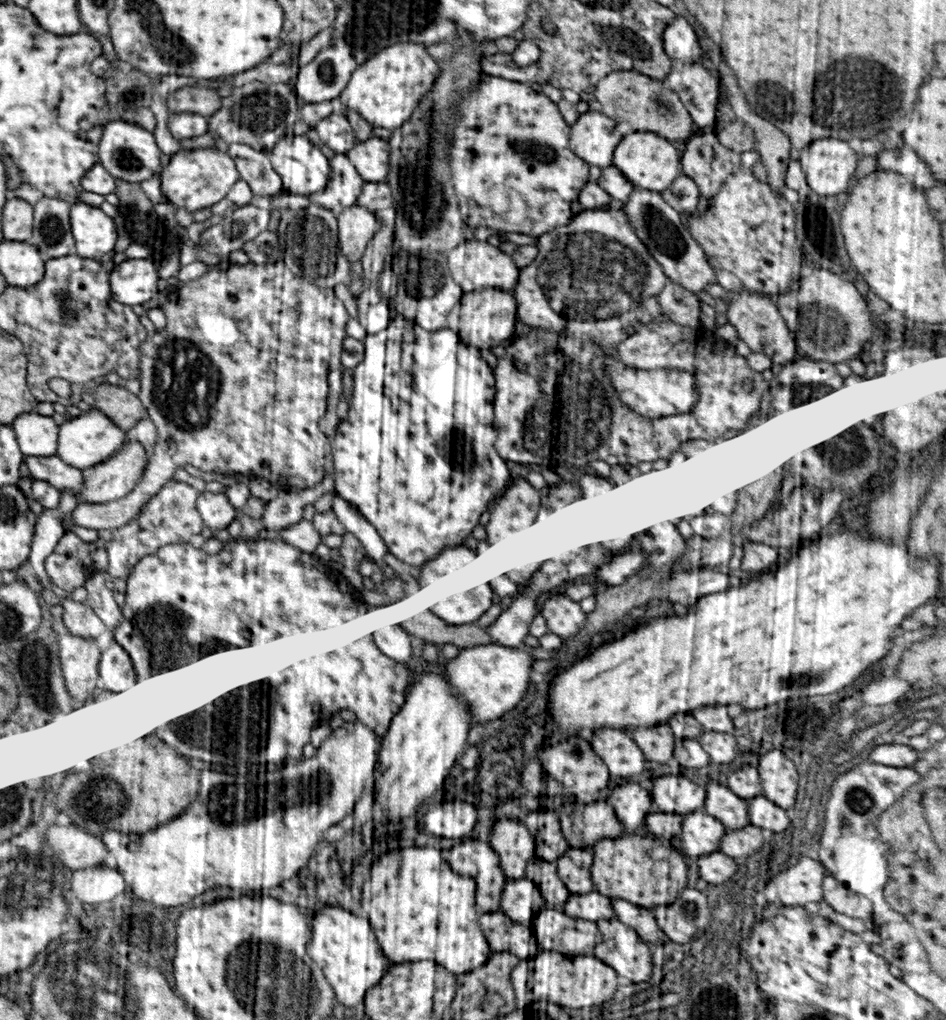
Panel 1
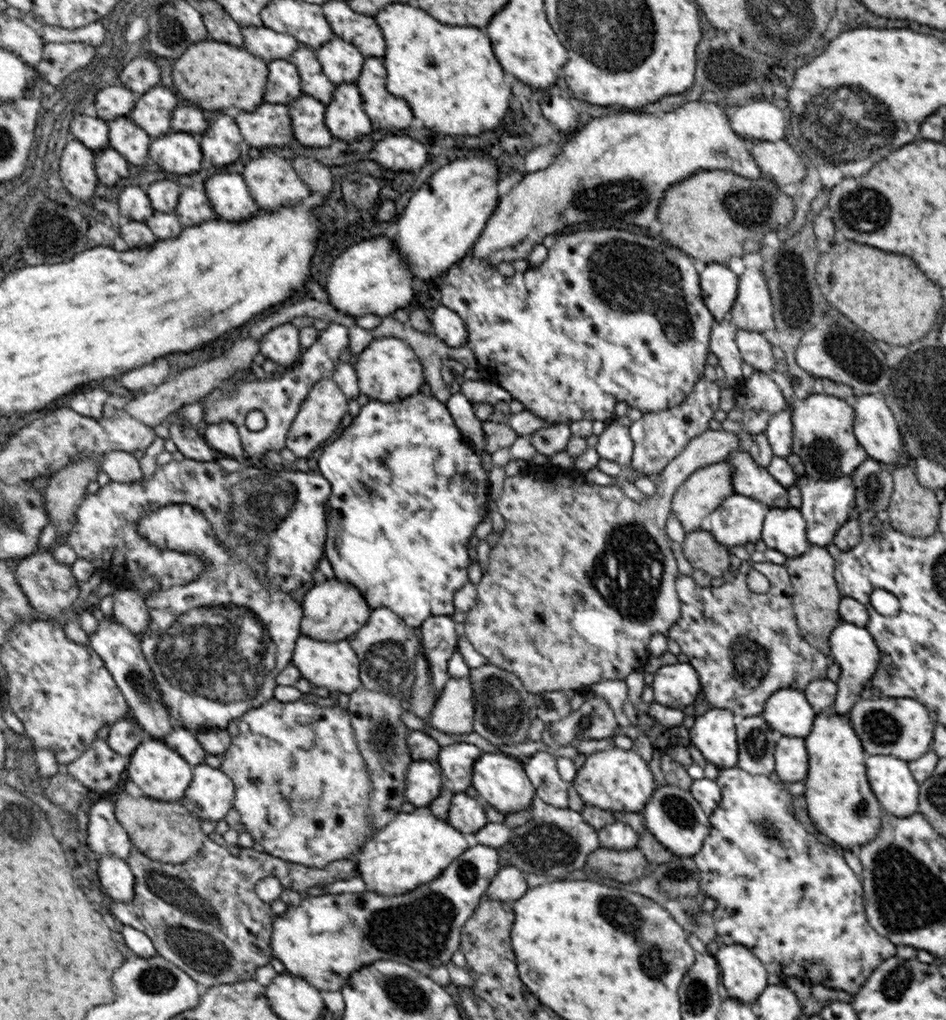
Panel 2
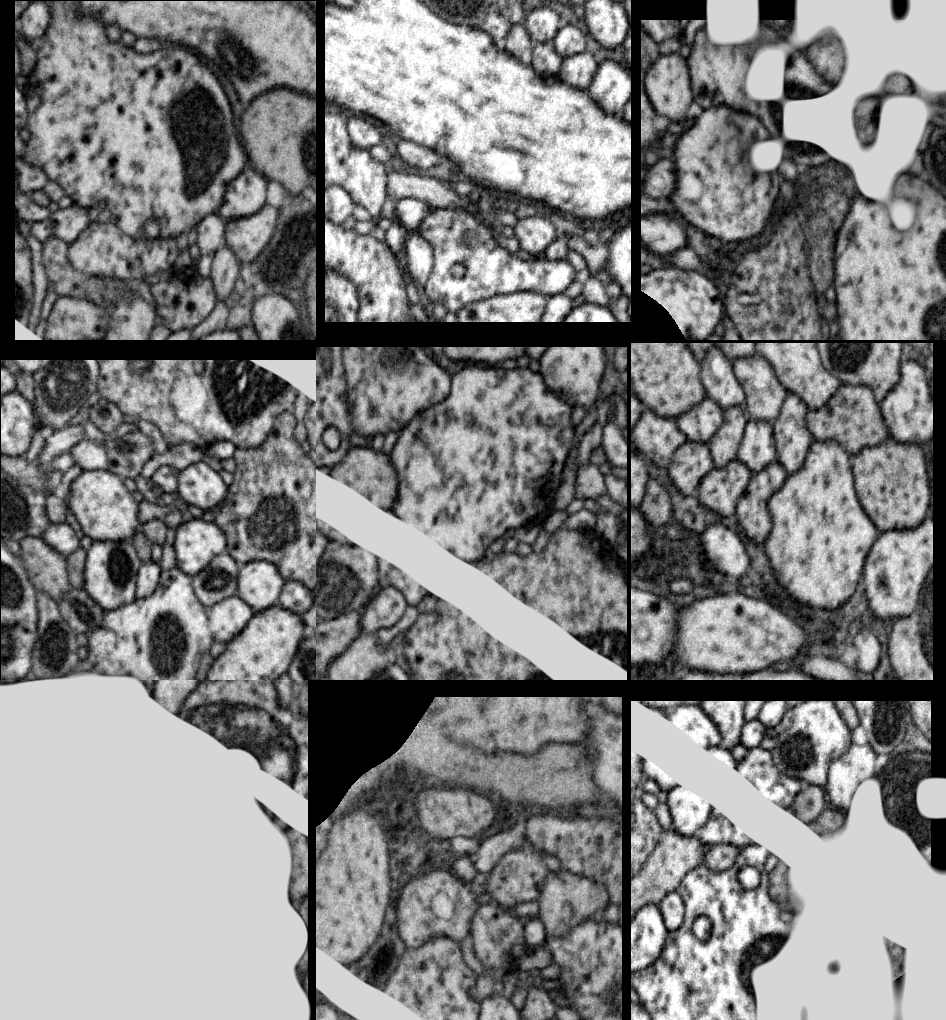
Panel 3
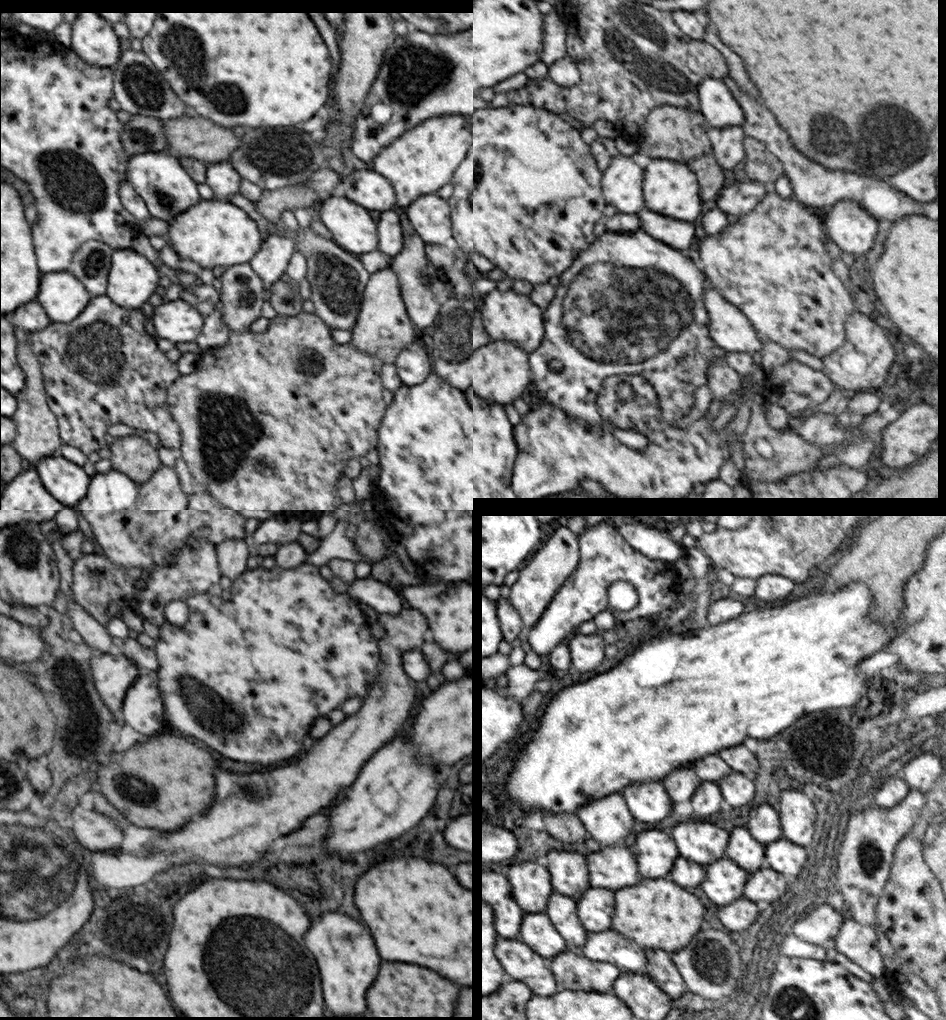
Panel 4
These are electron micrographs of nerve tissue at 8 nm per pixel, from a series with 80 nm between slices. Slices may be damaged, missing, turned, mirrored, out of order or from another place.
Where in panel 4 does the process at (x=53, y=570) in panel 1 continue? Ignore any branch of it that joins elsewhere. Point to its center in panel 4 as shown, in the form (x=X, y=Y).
(x=104, y=590)

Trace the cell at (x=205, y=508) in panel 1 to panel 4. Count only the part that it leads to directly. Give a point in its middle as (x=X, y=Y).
(x=232, y=557)

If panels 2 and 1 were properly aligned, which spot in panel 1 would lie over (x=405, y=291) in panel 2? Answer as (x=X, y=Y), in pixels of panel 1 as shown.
(x=445, y=677)

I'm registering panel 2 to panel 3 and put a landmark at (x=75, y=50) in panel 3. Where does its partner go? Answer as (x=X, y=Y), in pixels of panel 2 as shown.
(x=492, y=313)

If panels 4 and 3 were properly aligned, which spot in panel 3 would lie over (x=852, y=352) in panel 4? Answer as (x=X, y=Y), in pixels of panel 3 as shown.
(x=435, y=914)

